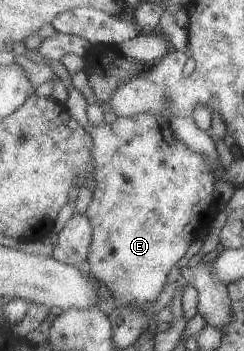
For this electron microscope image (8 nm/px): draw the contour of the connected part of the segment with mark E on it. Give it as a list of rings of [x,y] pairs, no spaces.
[[[28,49],[25,51],[26,57],[31,59],[34,63],[48,64],[51,67],[51,71],[56,74],[55,76],[63,83],[66,89],[69,89],[69,97],[65,101],[67,111],[78,120],[79,124],[83,126],[87,131],[91,133],[91,136],[94,136],[94,157],[96,158],[96,186],[93,192],[92,200],[87,208],[87,213],[90,218],[91,224],[94,228],[94,236],[90,246],[90,253],[87,260],[87,268],[89,274],[93,278],[101,281],[104,285],[108,286],[115,303],[119,306],[133,305],[134,307],[147,307],[149,308],[157,299],[158,296],[162,294],[162,290],[165,288],[168,282],[168,276],[173,267],[185,256],[185,252],[189,250],[189,246],[195,241],[215,220],[215,216],[219,214],[219,198],[215,198],[213,190],[215,190],[215,182],[213,182],[213,174],[211,174],[211,166],[207,164],[205,156],[201,154],[196,154],[187,148],[181,140],[175,138],[175,134],[171,131],[169,127],[169,119],[174,116],[170,112],[165,115],[155,115],[153,113],[139,113],[134,114],[133,116],[124,116],[118,117],[115,122],[111,124],[106,124],[105,122],[100,126],[94,126],[89,122],[87,118],[87,105],[89,102],[85,101],[84,98],[78,97],[76,91],[71,88],[71,76],[68,74],[64,65],[61,61],[58,60],[48,60],[43,58],[38,50]]]

